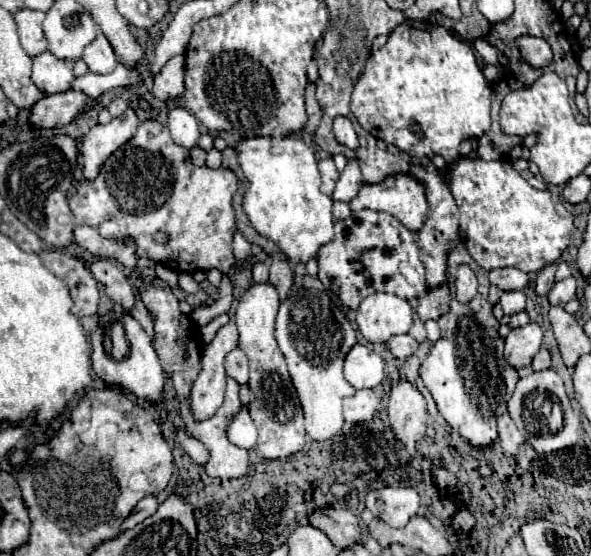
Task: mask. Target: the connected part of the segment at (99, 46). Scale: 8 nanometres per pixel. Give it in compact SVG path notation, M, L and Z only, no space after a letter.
M98 33L98 37L84 49L84 57L82 59L88 65L88 69L92 73L98 73L98 75L112 73L114 67L118 65L116 55L114 55L108 39L102 33Z

